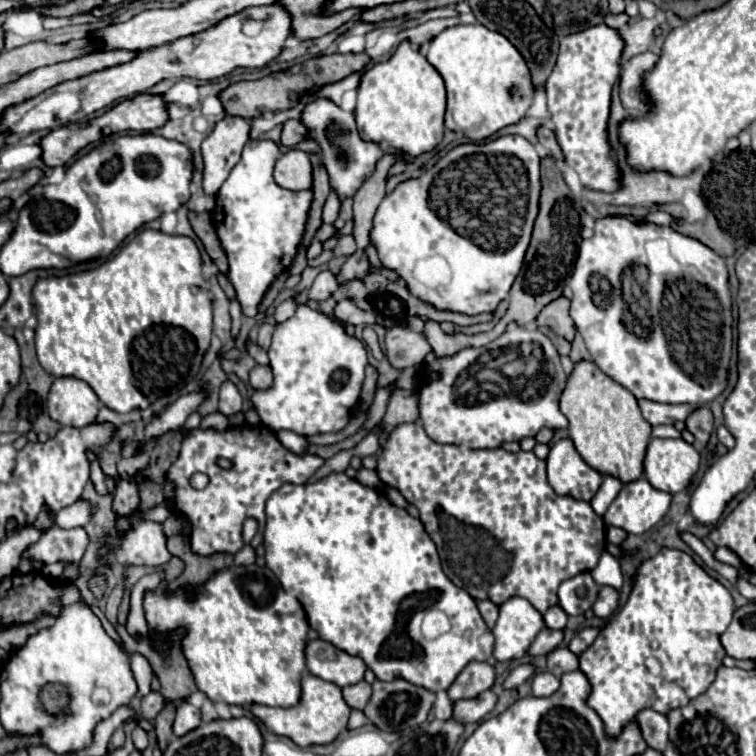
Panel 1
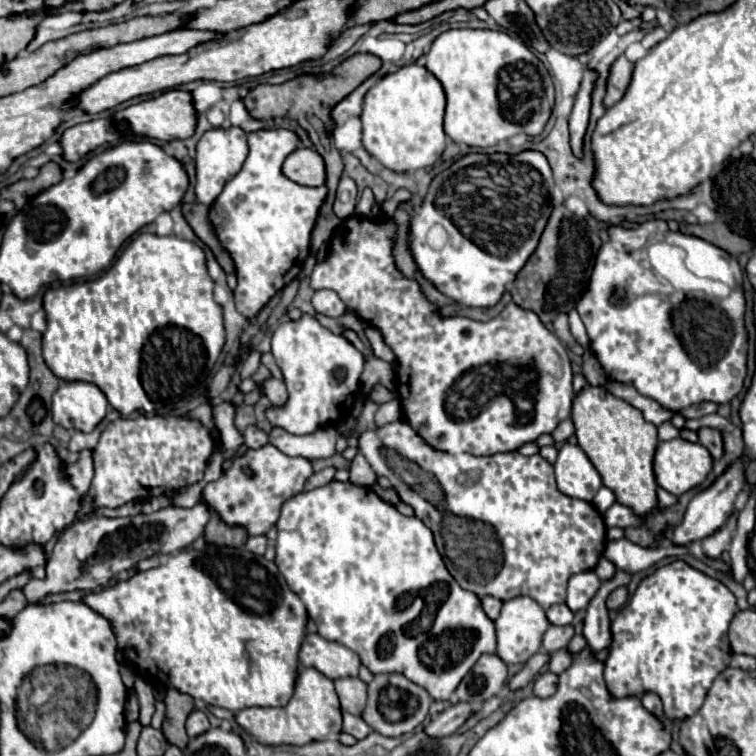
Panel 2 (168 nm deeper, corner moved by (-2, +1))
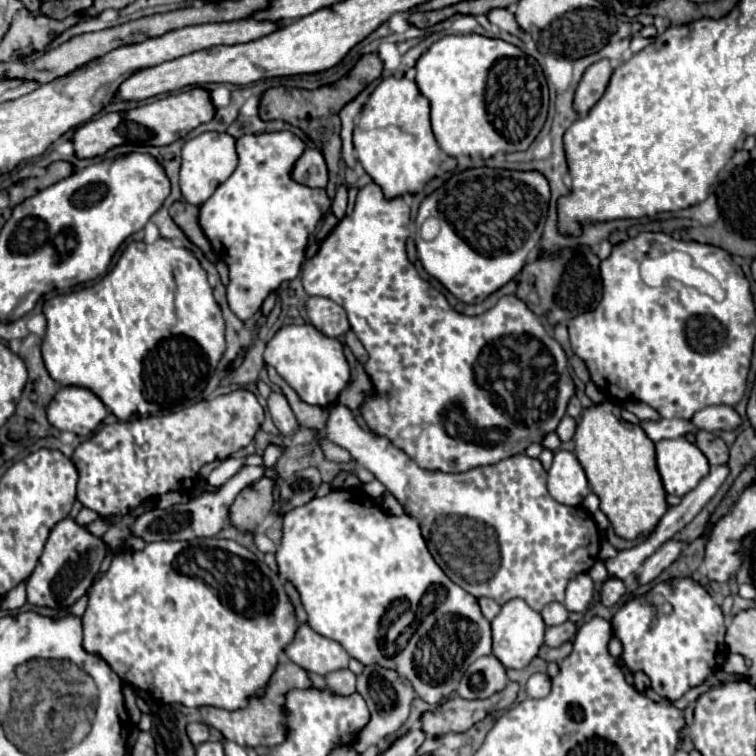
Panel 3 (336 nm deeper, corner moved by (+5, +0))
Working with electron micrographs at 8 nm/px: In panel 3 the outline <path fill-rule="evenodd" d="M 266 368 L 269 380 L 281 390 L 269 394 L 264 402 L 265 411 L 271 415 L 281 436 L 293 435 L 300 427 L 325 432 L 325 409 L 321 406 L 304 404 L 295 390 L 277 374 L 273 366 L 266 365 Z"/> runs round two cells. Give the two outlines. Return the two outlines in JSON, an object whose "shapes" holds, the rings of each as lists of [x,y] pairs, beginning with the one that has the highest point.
{"shapes":[[[[266,365],[266,368],[267,374],[269,374],[269,380],[271,380],[273,384],[276,384],[279,389],[281,389],[280,392],[287,398],[289,407],[293,410],[293,415],[297,423],[300,424],[300,427],[325,432],[325,409],[321,408],[321,406],[308,406],[308,404],[304,404],[304,402],[299,399],[295,390],[277,374],[273,366]]],[[[272,391],[264,402],[265,411],[271,415],[274,425],[277,426],[281,436],[293,435],[300,428],[293,410],[289,407],[287,398],[282,392]]]]}

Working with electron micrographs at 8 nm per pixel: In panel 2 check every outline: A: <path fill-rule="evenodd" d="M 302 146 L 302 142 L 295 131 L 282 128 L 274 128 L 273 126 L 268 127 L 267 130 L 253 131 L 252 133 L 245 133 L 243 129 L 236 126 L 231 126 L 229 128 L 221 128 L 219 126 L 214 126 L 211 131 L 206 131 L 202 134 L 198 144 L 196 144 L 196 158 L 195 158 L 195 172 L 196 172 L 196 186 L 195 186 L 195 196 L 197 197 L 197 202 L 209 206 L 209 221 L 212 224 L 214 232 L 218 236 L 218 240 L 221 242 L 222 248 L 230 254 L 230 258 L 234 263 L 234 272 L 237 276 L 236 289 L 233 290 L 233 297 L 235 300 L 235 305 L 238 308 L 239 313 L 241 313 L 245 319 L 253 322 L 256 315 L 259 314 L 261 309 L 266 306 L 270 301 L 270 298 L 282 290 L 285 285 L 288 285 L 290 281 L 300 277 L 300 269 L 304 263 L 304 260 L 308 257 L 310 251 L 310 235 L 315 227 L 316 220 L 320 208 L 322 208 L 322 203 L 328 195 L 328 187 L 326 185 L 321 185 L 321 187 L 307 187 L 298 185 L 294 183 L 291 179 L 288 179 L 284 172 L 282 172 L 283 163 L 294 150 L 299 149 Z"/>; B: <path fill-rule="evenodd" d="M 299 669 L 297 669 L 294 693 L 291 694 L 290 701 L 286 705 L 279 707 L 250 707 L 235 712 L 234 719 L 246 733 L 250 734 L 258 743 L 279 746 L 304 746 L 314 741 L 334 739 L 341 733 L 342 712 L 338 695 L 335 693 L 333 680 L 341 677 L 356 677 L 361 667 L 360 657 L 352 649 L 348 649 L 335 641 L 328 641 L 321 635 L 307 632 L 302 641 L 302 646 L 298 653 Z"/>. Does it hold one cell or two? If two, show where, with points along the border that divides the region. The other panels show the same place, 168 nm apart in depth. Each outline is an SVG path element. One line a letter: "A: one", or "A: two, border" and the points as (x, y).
A: two, border (247, 133), (248, 152), (241, 167), (223, 186), (210, 206)
B: two, border (300, 665), (313, 667), (332, 680)

